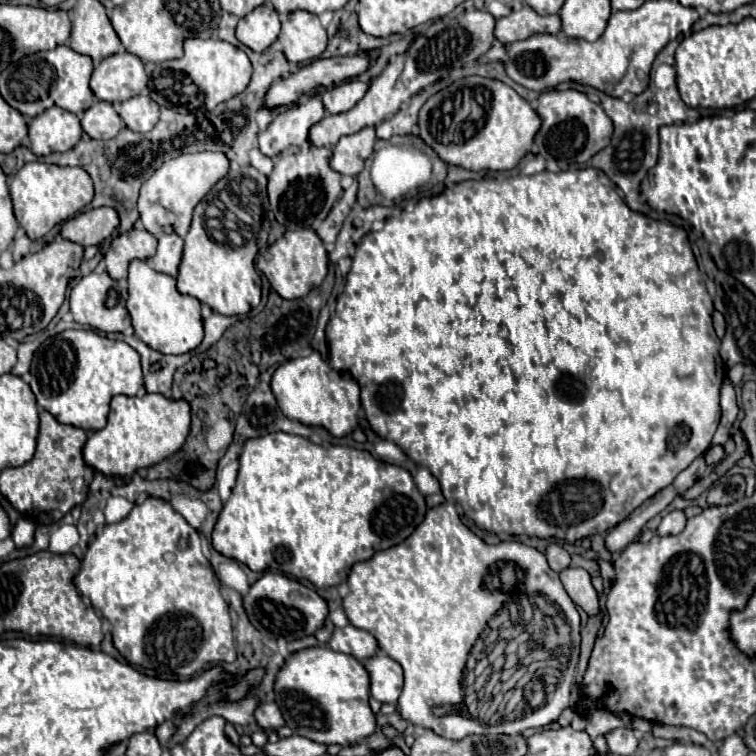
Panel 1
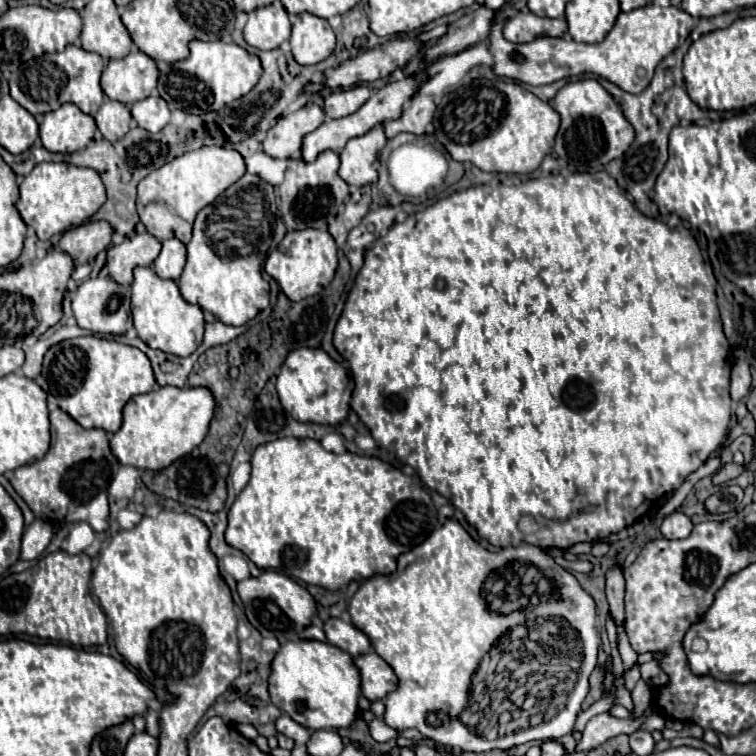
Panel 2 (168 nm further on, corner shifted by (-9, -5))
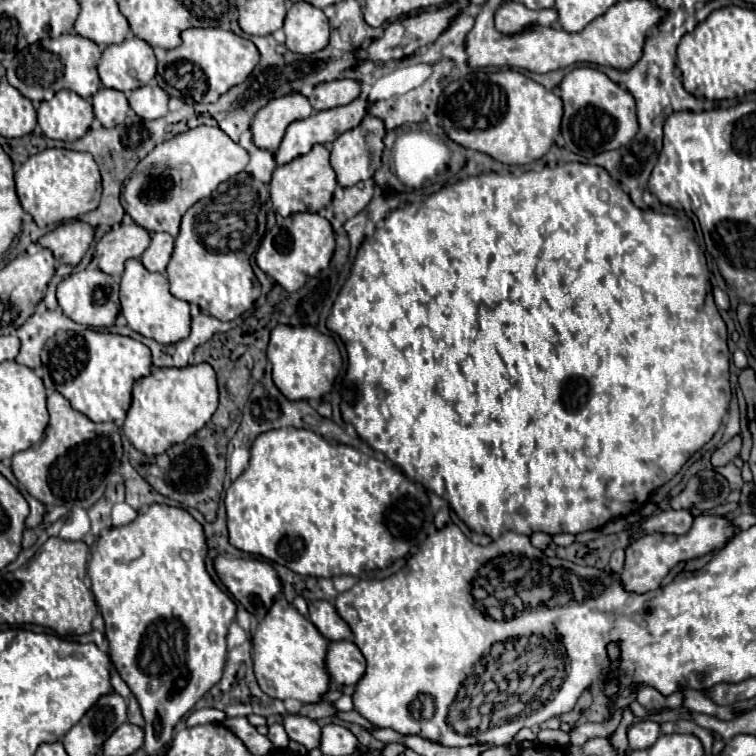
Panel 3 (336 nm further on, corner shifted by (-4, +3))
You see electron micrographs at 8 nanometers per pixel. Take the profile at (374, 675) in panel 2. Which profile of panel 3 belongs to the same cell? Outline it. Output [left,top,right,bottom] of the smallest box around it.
[325,640,365,684]

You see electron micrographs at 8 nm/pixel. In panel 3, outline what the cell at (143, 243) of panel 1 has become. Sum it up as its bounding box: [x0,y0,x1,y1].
[95,214,149,278]

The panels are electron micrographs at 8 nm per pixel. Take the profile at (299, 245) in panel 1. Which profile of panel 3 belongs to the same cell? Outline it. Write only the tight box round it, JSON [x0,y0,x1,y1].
[255,212,335,292]

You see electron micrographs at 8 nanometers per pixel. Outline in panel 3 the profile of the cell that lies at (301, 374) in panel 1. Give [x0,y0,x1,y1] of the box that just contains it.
[267,324,341,400]

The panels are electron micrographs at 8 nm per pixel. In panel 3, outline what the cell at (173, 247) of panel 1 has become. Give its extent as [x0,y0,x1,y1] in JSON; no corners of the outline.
[141,232,173,274]

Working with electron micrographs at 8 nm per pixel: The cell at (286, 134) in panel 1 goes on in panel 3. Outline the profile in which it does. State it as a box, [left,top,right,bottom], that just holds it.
[251,92,313,152]

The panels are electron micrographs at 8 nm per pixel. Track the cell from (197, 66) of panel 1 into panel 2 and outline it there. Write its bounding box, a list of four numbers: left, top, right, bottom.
[158,42,260,112]

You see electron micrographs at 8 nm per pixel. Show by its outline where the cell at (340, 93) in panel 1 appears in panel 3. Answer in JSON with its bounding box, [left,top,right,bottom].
[309,80,361,110]

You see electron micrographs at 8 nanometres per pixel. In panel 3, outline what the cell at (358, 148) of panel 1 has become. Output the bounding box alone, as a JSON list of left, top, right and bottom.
[331,114,385,186]

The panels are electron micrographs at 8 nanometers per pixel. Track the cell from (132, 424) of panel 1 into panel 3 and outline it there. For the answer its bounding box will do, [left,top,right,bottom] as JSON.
[123,362,219,456]

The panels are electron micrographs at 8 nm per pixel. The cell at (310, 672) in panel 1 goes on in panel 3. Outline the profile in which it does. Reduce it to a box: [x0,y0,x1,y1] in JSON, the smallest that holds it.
[253,598,329,702]

